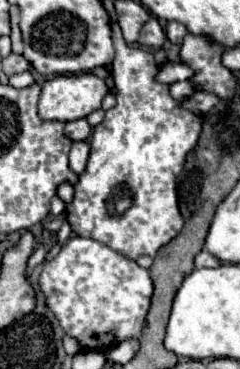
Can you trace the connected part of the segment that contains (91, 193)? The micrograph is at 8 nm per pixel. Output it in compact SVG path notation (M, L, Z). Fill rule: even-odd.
M116 21L112 23L112 39L114 39L114 49L116 49L116 59L114 59L114 63L112 63L112 69L114 69L114 83L116 83L116 89L118 89L118 93L116 93L116 101L118 101L118 103L116 103L116 107L112 107L110 111L106 111L104 121L94 127L94 133L92 133L92 137L90 137L90 147L92 147L92 149L90 149L88 165L86 165L86 169L78 175L78 181L74 183L74 197L72 197L72 201L66 205L66 209L64 209L62 215L66 217L66 221L70 223L70 227L72 227L72 231L74 231L76 235L80 235L80 237L92 237L92 239L96 239L96 241L108 245L110 249L118 251L120 255L124 255L124 257L136 261L136 259L142 257L142 255L154 257L156 251L158 251L162 245L166 245L170 239L174 239L174 237L180 233L180 229L182 229L182 223L184 223L184 221L182 221L180 211L178 211L176 177L180 175L180 171L182 171L182 167L184 167L184 161L186 161L188 151L198 143L198 137L200 137L200 131L202 131L202 119L200 119L198 115L194 115L192 111L182 109L180 103L170 97L168 85L162 85L162 83L156 83L156 81L154 81L154 75L156 75L156 71L158 71L158 65L154 63L154 55L152 55L150 51L140 49L140 47L128 45L128 43L124 41L124 37L122 37L122 29L120 29L120 25L118 25Z

